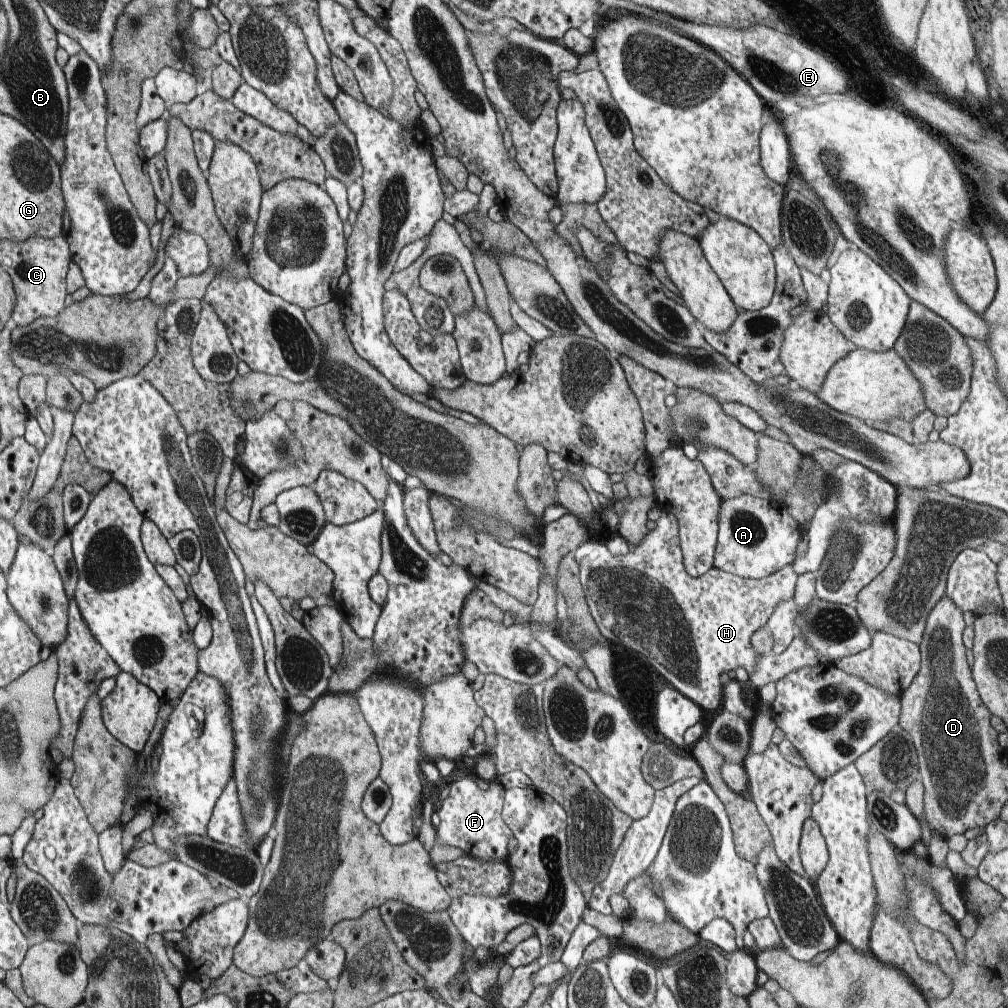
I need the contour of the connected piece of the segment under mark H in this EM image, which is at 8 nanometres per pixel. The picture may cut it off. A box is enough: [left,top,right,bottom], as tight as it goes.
[573,511,797,713]

